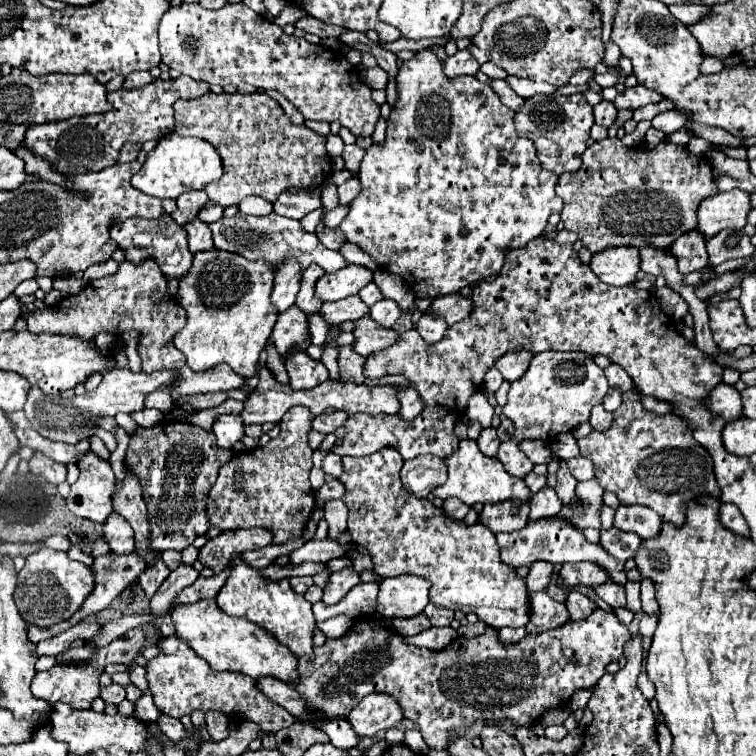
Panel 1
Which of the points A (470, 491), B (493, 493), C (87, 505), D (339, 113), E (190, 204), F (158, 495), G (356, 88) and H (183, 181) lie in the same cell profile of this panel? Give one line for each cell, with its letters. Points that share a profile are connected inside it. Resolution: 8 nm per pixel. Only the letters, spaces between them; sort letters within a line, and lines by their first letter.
A B
C
D G
E
F
H

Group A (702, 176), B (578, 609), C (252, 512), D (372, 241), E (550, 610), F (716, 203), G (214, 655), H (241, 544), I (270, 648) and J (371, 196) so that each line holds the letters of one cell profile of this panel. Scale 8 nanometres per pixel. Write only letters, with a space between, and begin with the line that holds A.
A
B
C
D J
E
F
G I
H

